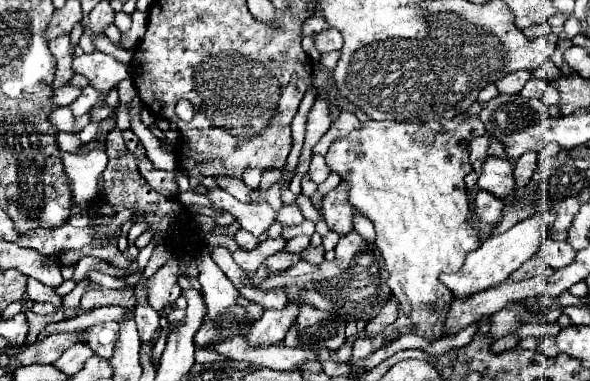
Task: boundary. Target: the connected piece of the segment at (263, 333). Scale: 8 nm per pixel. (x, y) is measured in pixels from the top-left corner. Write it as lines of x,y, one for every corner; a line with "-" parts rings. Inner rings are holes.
288,301
284,309
266,309
262,319
252,323
252,333
246,337
250,345
276,345
280,343
288,329
290,323
294,323
294,317
298,317
300,301

